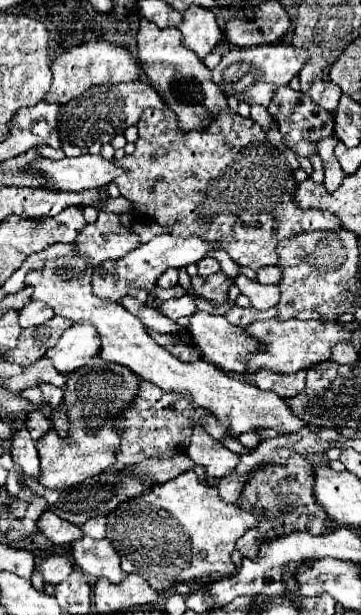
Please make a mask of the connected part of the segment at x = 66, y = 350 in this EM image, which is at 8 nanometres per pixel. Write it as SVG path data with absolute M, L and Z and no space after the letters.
M88 322L84 324L72 324L56 346L52 346L44 356L52 360L54 368L62 374L70 374L76 368L84 366L92 356L98 354L100 338L94 326Z

